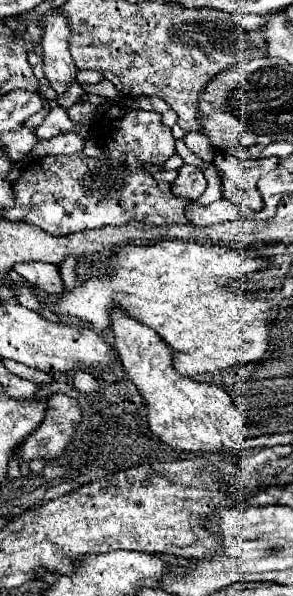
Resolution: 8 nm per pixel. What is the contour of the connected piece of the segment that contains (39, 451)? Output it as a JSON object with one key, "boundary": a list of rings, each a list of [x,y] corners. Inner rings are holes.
{"boundary":[[[57,393],[49,397],[45,417],[35,433],[27,437],[17,451],[25,463],[31,459],[55,459],[71,441],[75,427],[81,421],[81,407],[75,399]]]}

